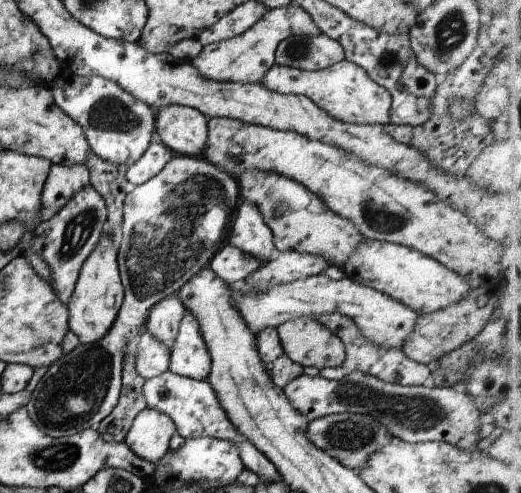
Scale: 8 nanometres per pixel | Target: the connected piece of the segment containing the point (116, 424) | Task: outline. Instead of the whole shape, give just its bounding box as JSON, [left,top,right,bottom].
[93,337,148,442]

